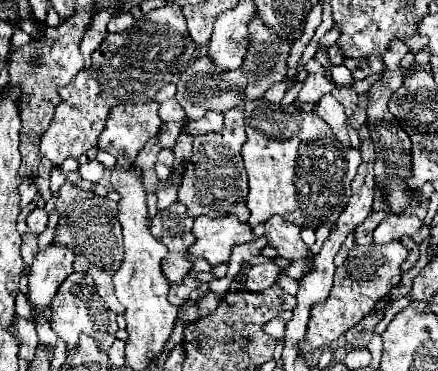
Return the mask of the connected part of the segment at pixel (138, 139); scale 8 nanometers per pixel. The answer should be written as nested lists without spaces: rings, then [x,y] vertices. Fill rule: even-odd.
[[[151,101],[147,105],[121,105],[121,107],[115,107],[115,109],[109,111],[107,125],[105,125],[103,133],[99,135],[99,149],[109,151],[111,155],[115,155],[119,167],[129,169],[133,159],[137,157],[139,149],[143,147],[143,143],[147,143],[151,137],[155,137],[159,133],[162,124],[157,101]]]

